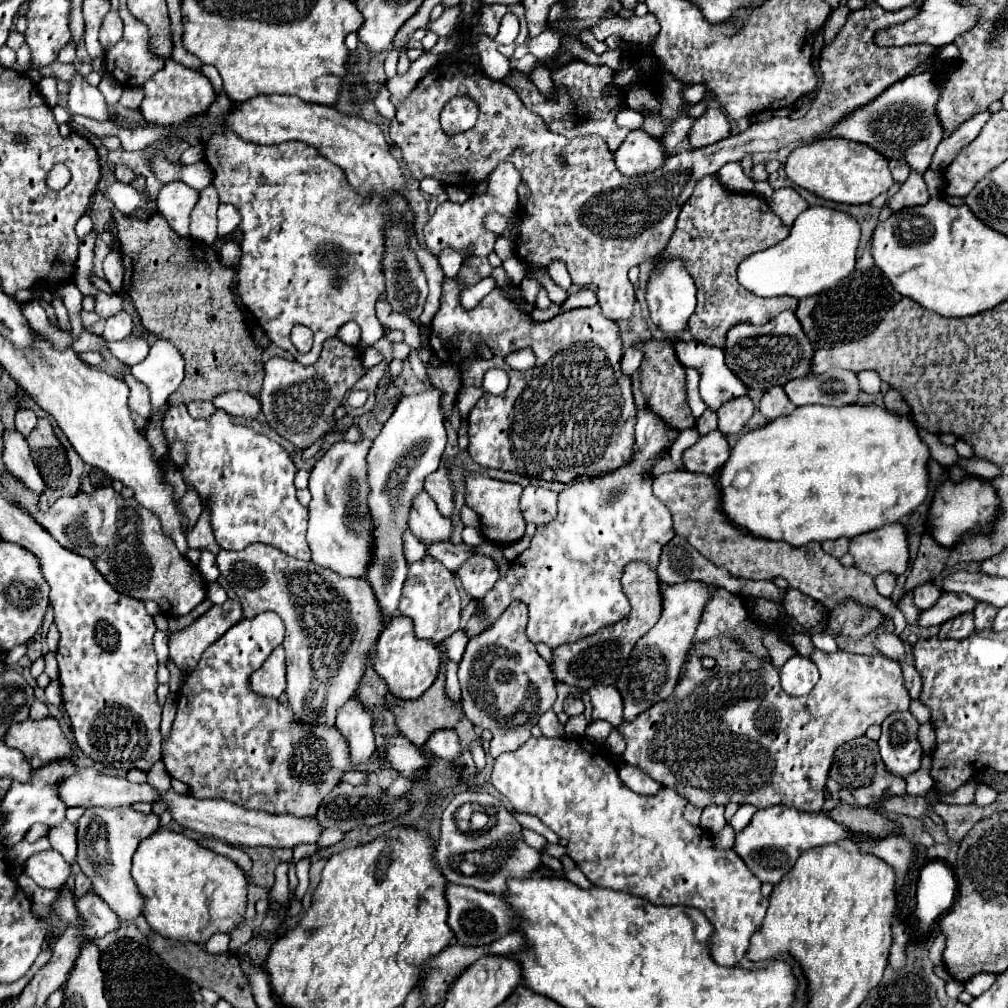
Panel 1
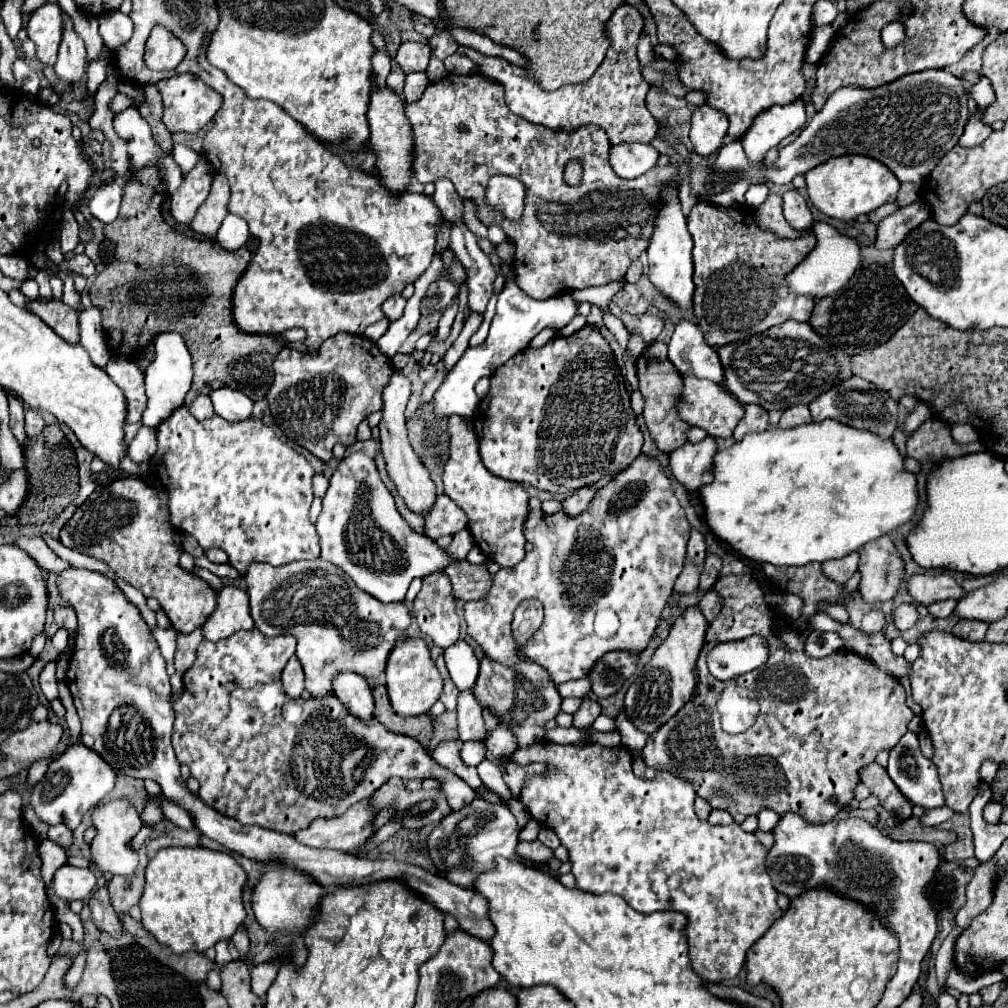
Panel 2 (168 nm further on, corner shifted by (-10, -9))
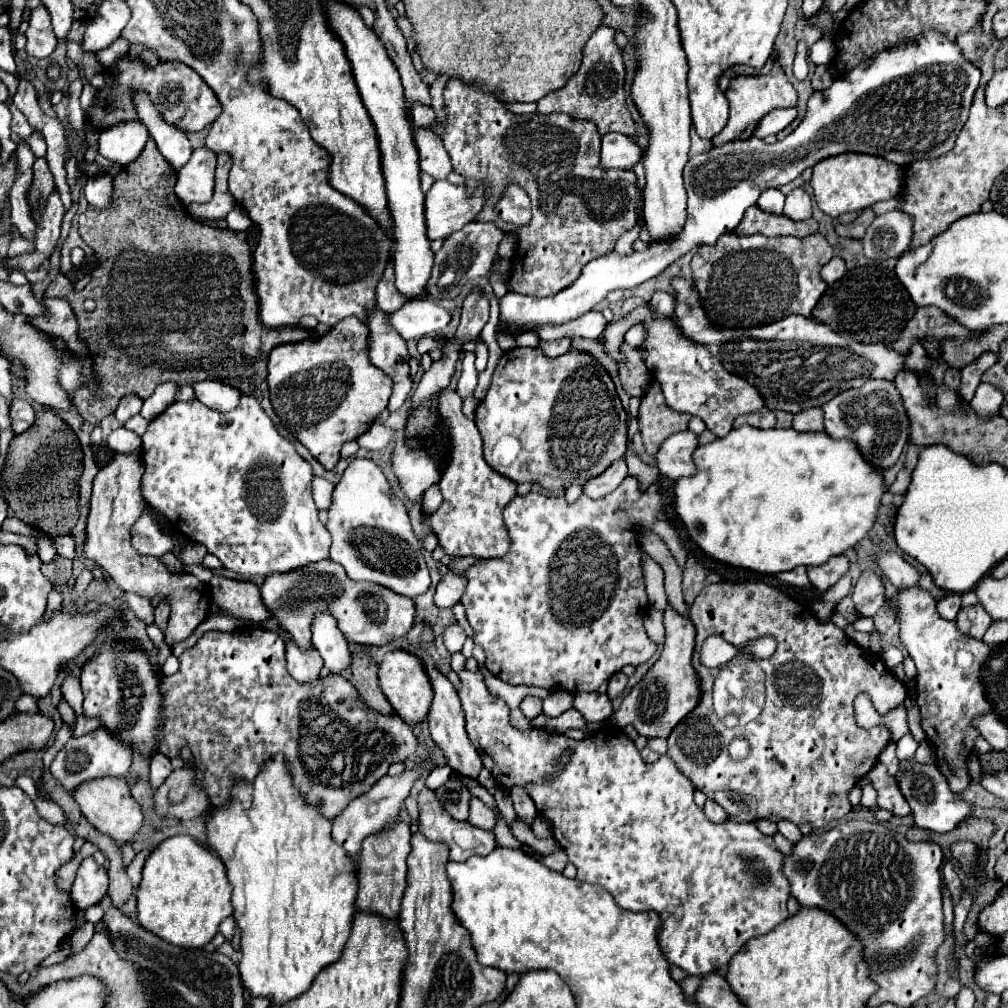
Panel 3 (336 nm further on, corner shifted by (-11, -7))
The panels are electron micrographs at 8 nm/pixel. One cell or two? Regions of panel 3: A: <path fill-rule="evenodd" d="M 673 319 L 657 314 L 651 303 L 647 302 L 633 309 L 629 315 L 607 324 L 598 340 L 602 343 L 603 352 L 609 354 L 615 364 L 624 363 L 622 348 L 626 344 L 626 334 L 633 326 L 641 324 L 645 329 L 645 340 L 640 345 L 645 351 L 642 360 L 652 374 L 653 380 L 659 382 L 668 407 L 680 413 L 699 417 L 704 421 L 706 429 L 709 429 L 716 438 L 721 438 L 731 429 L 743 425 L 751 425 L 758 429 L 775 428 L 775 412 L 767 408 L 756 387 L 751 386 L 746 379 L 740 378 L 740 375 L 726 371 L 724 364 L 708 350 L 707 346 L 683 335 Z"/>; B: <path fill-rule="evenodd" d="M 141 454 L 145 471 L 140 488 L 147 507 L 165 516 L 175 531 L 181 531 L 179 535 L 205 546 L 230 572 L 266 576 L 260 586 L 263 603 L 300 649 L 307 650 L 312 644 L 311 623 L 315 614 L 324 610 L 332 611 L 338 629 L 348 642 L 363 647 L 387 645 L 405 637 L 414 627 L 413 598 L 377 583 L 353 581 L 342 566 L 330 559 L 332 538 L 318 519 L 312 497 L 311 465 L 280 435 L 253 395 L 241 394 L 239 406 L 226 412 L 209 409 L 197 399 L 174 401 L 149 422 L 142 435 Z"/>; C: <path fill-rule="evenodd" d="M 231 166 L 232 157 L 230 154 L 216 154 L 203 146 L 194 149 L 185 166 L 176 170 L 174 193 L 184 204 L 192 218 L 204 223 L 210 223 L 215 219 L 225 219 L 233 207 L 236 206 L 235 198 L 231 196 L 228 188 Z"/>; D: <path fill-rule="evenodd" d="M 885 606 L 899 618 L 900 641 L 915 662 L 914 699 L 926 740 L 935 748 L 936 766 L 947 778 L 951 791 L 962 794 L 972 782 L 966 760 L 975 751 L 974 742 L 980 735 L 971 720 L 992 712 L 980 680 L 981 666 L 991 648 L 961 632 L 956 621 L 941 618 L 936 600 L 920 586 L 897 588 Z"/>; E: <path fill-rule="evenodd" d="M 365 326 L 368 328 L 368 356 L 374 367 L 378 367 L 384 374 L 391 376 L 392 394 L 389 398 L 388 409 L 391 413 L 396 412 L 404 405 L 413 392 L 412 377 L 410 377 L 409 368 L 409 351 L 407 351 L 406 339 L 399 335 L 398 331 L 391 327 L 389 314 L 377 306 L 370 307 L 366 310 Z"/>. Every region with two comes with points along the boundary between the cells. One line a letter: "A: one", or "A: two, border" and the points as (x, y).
A: two, border (766, 406), (754, 412), (741, 414), (733, 422), (734, 427)
B: two, border (329, 558), (308, 563), (304, 567), (299, 567), (292, 571), (269, 573), (266, 576)
C: two, border (216, 154), (211, 198), (206, 202), (191, 202), (185, 207)
D: one
E: one

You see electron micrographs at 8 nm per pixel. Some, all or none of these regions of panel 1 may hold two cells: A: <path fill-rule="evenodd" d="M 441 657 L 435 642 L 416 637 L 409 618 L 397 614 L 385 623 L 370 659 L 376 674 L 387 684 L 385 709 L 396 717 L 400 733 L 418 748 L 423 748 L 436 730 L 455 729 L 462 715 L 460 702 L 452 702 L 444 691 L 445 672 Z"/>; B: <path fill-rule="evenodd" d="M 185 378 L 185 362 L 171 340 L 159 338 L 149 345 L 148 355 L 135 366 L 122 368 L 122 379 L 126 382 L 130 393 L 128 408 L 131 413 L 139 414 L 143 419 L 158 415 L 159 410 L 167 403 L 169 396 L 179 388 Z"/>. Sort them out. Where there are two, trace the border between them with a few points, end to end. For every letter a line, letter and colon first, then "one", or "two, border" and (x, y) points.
A: two, border (441, 666), (431, 685), (414, 699), (402, 699), (388, 693)
B: two, border (131, 367), (130, 372), (147, 388), (149, 418)

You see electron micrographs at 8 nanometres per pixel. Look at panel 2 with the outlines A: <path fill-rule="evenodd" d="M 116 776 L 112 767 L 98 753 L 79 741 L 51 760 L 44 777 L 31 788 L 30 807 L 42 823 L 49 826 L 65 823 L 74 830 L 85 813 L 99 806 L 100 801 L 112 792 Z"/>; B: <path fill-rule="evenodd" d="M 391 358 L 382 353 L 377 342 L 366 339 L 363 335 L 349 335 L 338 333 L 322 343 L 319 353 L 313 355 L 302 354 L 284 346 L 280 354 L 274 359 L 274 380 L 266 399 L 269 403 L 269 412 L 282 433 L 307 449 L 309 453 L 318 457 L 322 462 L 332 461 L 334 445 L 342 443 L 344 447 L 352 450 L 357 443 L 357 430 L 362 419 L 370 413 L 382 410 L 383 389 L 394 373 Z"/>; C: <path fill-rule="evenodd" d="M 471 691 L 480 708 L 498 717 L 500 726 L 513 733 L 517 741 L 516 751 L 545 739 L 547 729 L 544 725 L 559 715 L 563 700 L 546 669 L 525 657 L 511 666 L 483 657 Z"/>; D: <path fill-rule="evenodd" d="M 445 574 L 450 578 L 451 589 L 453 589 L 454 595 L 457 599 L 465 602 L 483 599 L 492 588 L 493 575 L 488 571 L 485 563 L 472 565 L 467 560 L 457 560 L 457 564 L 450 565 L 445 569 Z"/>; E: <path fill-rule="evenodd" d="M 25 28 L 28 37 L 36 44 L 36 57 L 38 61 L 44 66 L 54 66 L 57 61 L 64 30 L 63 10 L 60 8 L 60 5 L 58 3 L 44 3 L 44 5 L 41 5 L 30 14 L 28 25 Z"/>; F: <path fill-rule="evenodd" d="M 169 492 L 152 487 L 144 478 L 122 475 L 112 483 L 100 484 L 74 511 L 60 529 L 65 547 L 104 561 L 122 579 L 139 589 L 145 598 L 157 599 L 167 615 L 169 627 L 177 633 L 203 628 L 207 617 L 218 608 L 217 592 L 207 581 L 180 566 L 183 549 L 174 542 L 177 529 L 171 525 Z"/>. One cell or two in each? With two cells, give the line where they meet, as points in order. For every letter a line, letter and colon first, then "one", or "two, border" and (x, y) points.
A: one
B: one
C: one
D: one
E: one
F: one

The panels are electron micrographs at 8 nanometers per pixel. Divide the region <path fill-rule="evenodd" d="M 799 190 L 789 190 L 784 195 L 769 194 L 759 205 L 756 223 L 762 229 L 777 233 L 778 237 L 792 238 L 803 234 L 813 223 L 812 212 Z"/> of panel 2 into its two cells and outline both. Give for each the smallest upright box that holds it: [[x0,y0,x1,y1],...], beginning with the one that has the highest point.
[[782,190,813,231],[755,194,804,239]]

